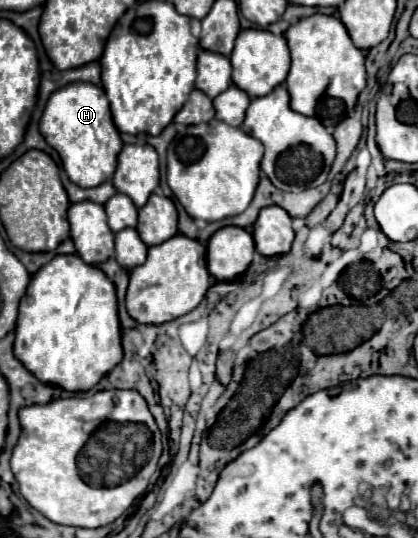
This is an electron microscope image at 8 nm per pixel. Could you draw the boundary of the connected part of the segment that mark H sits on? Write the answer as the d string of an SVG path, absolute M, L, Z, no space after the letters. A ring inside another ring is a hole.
M71 83L55 91L41 117L41 135L59 153L67 177L79 187L97 187L111 179L117 167L117 155L123 147L113 123L107 95L93 83Z

